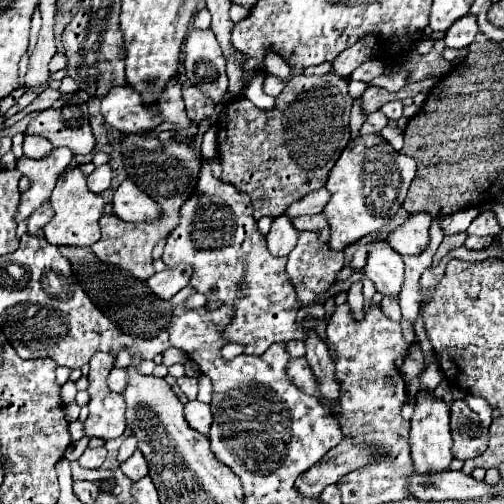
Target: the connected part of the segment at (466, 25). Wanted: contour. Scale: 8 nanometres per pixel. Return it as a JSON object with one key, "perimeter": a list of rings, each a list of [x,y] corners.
{"perimeter":[[[464,15],[460,17],[444,35],[444,45],[450,49],[460,49],[460,47],[468,47],[474,41],[474,35],[478,33],[478,25],[476,19],[472,15]]]}

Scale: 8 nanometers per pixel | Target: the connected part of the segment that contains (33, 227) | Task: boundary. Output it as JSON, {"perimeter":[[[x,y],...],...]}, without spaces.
{"perimeter":[[[46,203],[46,205],[42,205],[40,209],[36,209],[30,217],[28,217],[28,233],[38,233],[50,219],[52,219],[52,209],[50,209],[50,205]]]}

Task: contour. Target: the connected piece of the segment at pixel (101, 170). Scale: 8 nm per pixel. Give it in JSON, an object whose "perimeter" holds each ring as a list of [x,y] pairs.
{"perimeter":[[[100,165],[96,167],[88,177],[86,177],[86,185],[92,193],[102,193],[104,189],[110,187],[110,179],[112,179],[112,169],[110,165]]]}

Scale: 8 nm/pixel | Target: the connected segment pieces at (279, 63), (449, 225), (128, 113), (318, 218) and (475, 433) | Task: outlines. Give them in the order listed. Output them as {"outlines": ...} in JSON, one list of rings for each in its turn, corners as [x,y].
{"outlines":[[[[268,51],[268,55],[264,57],[264,69],[266,73],[272,73],[280,79],[288,79],[288,73],[290,73],[290,65],[276,51]]],[[[468,207],[464,211],[456,211],[456,215],[448,215],[448,217],[440,219],[440,229],[444,231],[444,239],[466,231],[476,215],[478,215],[478,209],[476,207]]],[[[128,85],[112,87],[108,95],[100,97],[100,111],[104,121],[122,133],[140,133],[162,123],[160,111],[146,109],[142,97]]],[[[302,215],[302,217],[296,217],[292,219],[292,225],[296,229],[310,229],[310,231],[316,231],[318,233],[318,239],[322,243],[328,241],[328,223],[324,219],[324,215]]],[[[454,401],[450,409],[450,427],[452,427],[452,455],[456,459],[472,459],[486,451],[488,447],[488,429],[484,431],[478,415],[462,401]]]]}

